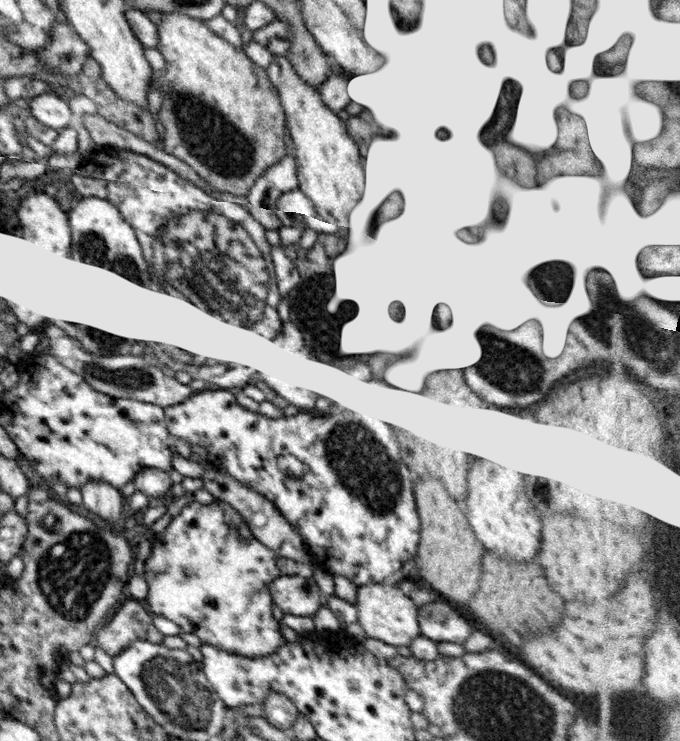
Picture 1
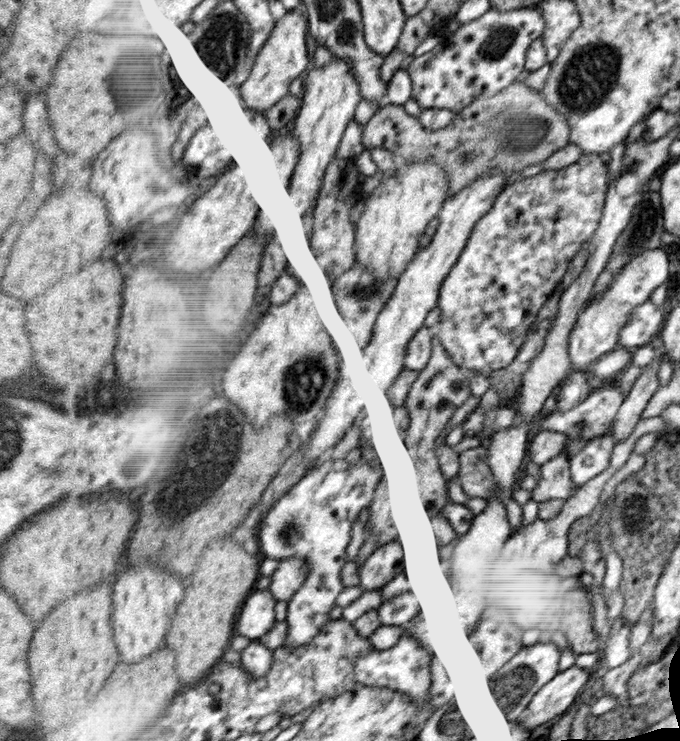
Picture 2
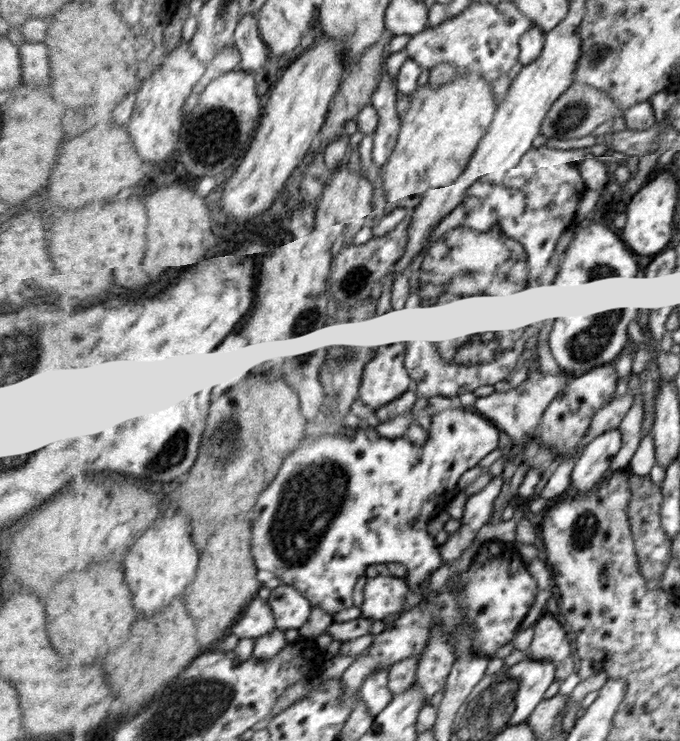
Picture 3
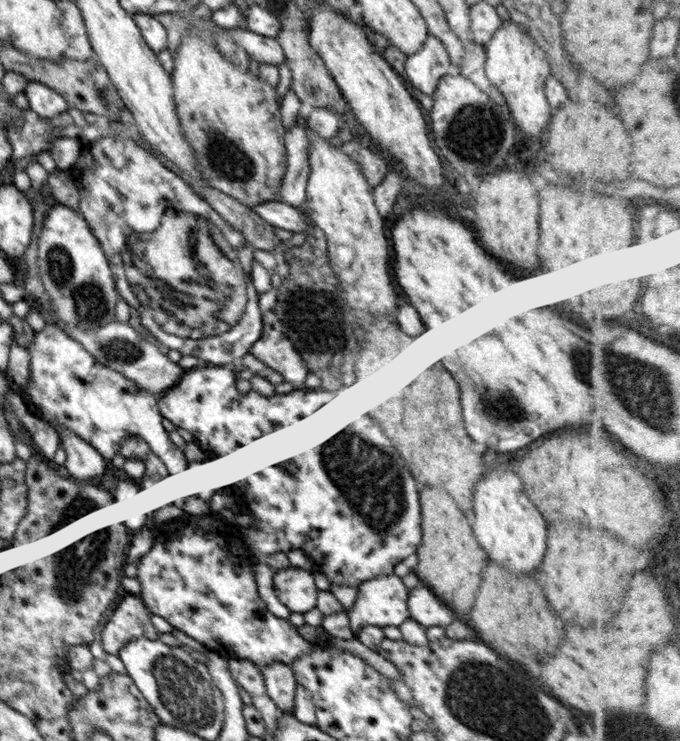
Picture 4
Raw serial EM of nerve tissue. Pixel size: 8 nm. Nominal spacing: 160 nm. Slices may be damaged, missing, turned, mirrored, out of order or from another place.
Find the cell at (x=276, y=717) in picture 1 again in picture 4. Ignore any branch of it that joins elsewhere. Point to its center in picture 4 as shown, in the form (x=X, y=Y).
(x=279, y=678)

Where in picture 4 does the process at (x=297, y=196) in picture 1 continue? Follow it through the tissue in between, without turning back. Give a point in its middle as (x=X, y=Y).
(x=281, y=216)

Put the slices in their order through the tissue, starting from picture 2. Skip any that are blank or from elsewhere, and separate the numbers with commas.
2, 3, 4, 1

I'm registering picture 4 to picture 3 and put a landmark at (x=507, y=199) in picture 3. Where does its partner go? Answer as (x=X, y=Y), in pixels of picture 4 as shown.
(x=148, y=192)

